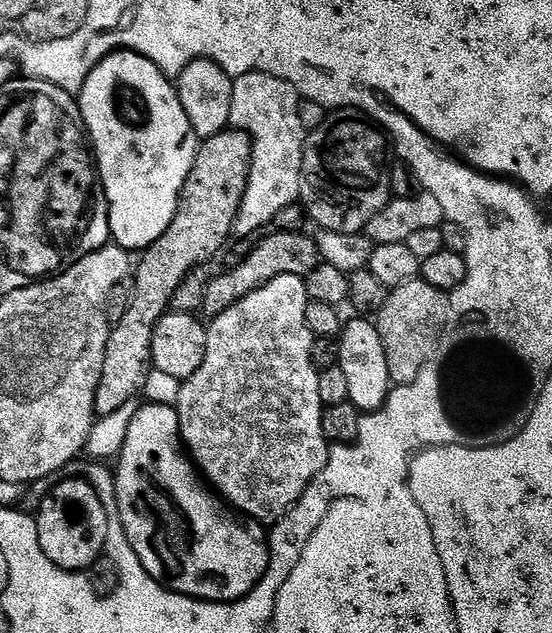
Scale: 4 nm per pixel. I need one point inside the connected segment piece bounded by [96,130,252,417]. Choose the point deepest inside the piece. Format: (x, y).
(206, 214)

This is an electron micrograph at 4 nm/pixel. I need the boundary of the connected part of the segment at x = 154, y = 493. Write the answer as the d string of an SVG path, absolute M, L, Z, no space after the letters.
M149 402L139 405L114 473L122 526L150 578L179 595L214 604L231 604L256 589L268 569L269 533L265 525L233 511L202 479L201 473L186 455L175 407Z

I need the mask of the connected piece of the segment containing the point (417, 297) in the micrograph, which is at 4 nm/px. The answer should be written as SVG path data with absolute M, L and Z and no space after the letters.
M425 280L406 282L406 286L389 291L386 306L376 313L374 323L386 350L386 366L390 366L393 385L412 384L414 378L422 374L422 366L430 362L440 344L440 336L447 324L448 307L449 293L434 290L434 286Z

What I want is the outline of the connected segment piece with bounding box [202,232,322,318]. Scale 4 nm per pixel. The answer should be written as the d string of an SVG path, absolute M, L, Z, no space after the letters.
M272 232L268 237L245 258L241 264L233 266L229 272L213 275L212 281L208 284L206 298L202 309L205 317L211 318L230 310L242 298L254 294L254 290L262 290L274 278L283 276L298 276L307 278L313 270L320 267L320 251L315 239L304 232Z

